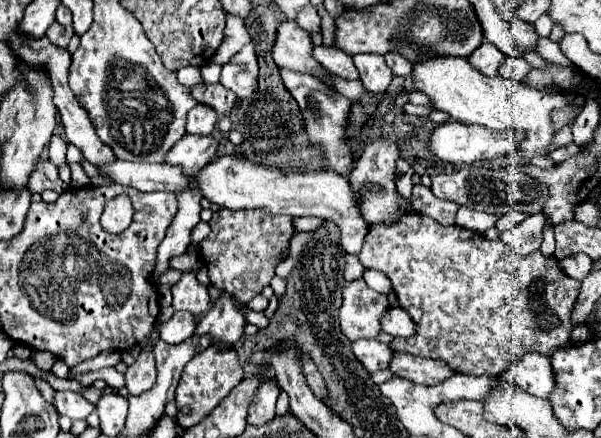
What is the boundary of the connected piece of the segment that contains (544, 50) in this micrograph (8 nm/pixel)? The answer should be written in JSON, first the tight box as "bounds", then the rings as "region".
{"bounds":[537,36,571,66],"region":[[[539,36],[537,38],[537,54],[549,62],[557,62],[557,64],[565,64],[565,66],[571,66],[571,62],[567,62],[567,58],[563,56],[563,52],[559,50],[557,42],[549,40],[549,38],[543,38]]]}

